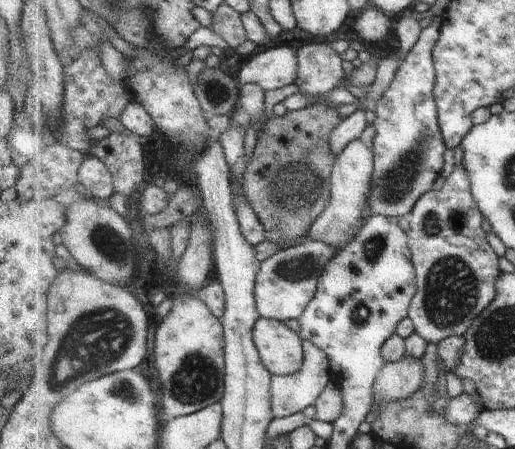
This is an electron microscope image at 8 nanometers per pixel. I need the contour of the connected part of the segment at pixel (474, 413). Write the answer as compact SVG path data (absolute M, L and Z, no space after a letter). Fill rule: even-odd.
M463 392L459 396L450 398L448 406L441 412L442 417L450 425L454 425L454 427L473 424L486 410L486 405L484 405L480 393L476 394L478 396L478 403L474 401L474 397L470 397L468 393Z

